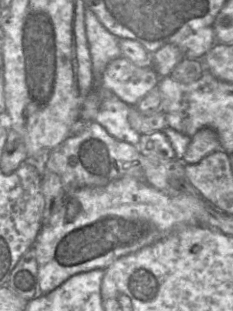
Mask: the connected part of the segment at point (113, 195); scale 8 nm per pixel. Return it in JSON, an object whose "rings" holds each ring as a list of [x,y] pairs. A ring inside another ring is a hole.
{"rings":[[[124,176],[105,186],[83,187],[66,194],[60,209],[42,225],[31,248],[38,263],[40,294],[53,291],[78,273],[106,269],[116,259],[164,239],[179,227],[198,224],[195,201],[196,197],[192,195],[169,195],[131,176]]]}

